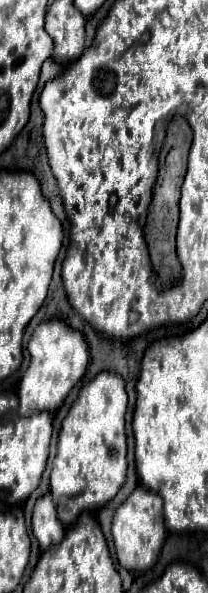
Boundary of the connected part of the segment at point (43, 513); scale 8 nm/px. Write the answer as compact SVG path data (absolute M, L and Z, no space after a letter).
M51 493L37 499L33 509L33 535L37 537L41 551L47 551L51 545L61 543L65 535L65 525L57 517L57 507Z

